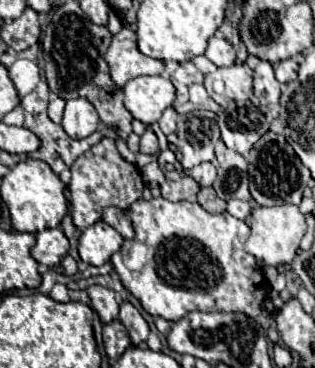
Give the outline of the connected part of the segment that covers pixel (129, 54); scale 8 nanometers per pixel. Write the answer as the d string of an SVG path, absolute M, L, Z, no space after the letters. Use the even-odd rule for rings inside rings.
M126 26L114 36L114 40L106 52L106 62L110 66L112 80L120 88L136 76L162 74L164 72L164 62L150 58L150 56L144 56L138 50L136 32L126 28Z

